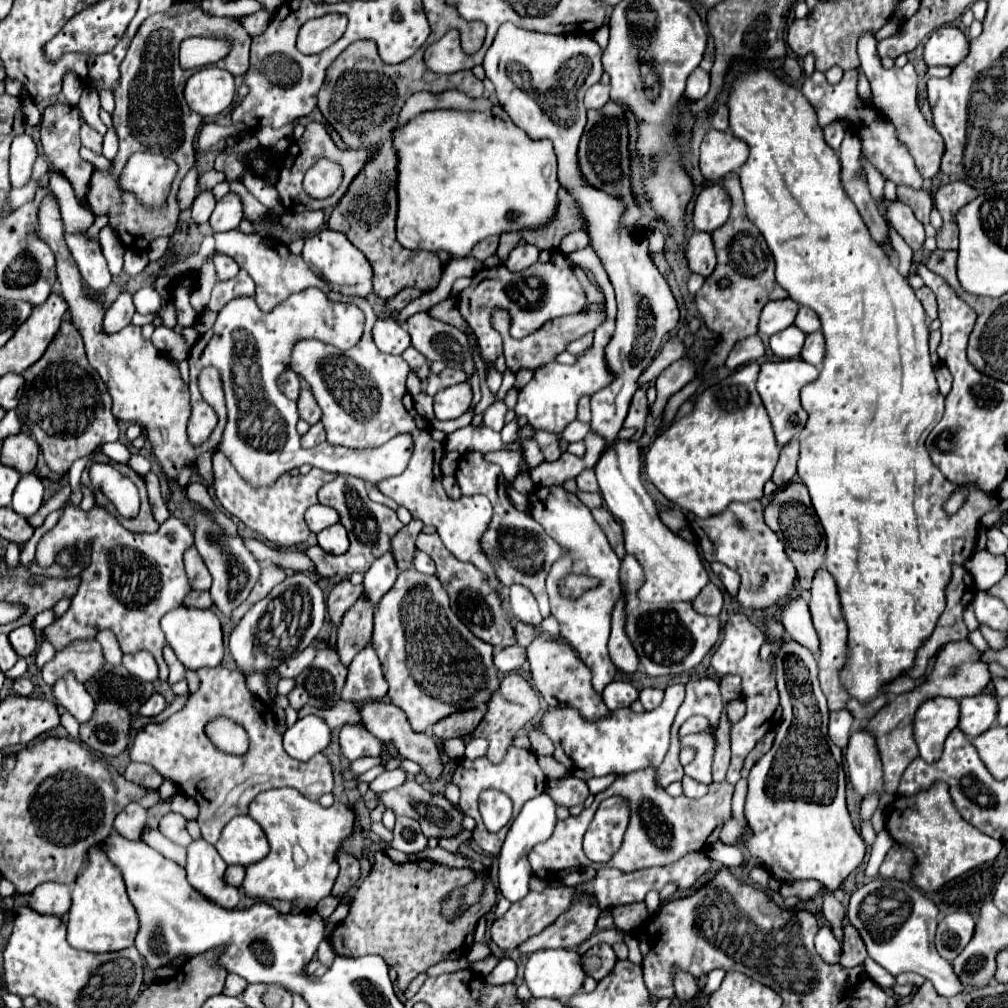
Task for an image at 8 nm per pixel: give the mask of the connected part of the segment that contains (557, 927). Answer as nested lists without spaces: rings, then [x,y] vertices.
[[[590,898],[576,902],[566,914],[562,914],[552,926],[542,930],[536,936],[530,936],[518,946],[520,954],[532,954],[546,948],[578,948],[596,928],[596,918],[600,910]]]

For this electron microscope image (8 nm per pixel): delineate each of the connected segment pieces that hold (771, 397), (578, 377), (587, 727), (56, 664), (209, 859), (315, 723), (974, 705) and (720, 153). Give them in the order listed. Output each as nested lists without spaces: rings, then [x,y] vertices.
[[[792,358],[792,360],[778,360],[778,362],[764,362],[760,366],[760,376],[756,382],[756,390],[762,398],[762,404],[770,416],[772,428],[774,428],[774,436],[778,446],[782,448],[784,444],[788,444],[794,436],[798,436],[798,432],[804,428],[808,414],[804,412],[804,408],[800,406],[800,390],[802,386],[806,386],[808,382],[818,378],[818,370],[804,362],[802,358]]]
[[[590,246],[584,248],[584,250],[572,252],[570,258],[574,262],[578,262],[582,268],[588,268],[594,274],[598,286],[602,288],[602,292],[606,296],[606,314],[608,314],[608,320],[594,332],[594,344],[592,344],[592,348],[588,352],[584,352],[582,356],[578,356],[578,364],[574,364],[574,366],[562,366],[558,362],[546,364],[540,370],[536,370],[534,376],[532,376],[532,380],[520,390],[518,404],[516,404],[516,416],[526,416],[528,422],[534,428],[548,430],[548,432],[554,432],[554,434],[560,434],[566,428],[566,424],[570,424],[576,418],[576,404],[578,404],[580,396],[584,396],[584,394],[592,396],[594,392],[598,392],[600,388],[604,388],[612,380],[612,376],[608,374],[606,362],[604,362],[604,348],[606,348],[606,344],[612,338],[612,333],[615,330],[617,313],[615,292],[612,290],[612,284],[610,284],[606,272],[604,272],[604,266],[602,266],[600,258],[596,256],[596,252]]]
[[[672,684],[666,688],[664,692],[664,700],[658,708],[654,708],[652,712],[644,712],[644,714],[636,714],[630,708],[620,708],[614,710],[610,718],[600,720],[600,722],[584,722],[582,716],[576,710],[570,708],[554,708],[544,712],[544,716],[540,718],[540,730],[556,744],[558,750],[564,750],[564,754],[572,760],[574,770],[582,770],[586,774],[586,778],[594,778],[594,776],[606,776],[610,772],[616,774],[630,774],[636,770],[646,770],[646,768],[658,768],[662,764],[662,758],[670,746],[670,726],[672,720],[676,716],[678,706],[684,702],[684,684]]]
[[[96,640],[72,642],[42,668],[42,678],[48,686],[54,686],[62,674],[74,674],[78,682],[92,678],[104,664],[102,648]]]
[[[198,840],[188,846],[186,876],[190,886],[200,890],[200,894],[210,902],[216,902],[226,910],[234,910],[240,904],[240,890],[224,882],[227,867],[214,845]]]
[[[304,716],[284,732],[284,750],[294,760],[310,760],[330,744],[330,728],[318,716]]]
[[[990,692],[962,698],[958,728],[970,738],[976,738],[978,734],[994,726],[996,714],[998,714],[998,698]]]
[[[708,130],[700,146],[700,172],[706,180],[718,182],[728,172],[738,170],[748,158],[748,144],[730,132]]]

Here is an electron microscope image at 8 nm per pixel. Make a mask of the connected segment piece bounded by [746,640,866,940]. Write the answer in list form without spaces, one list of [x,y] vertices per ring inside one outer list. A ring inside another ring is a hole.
[[[788,640],[786,646],[778,652],[776,656],[776,682],[778,682],[778,692],[780,692],[780,706],[784,708],[782,710],[782,720],[776,728],[776,740],[774,740],[774,746],[770,748],[770,752],[766,756],[762,756],[754,768],[750,770],[748,774],[748,798],[746,798],[746,818],[748,818],[748,830],[746,830],[746,846],[748,846],[748,852],[754,856],[754,858],[760,858],[768,870],[774,874],[774,878],[778,878],[780,882],[794,882],[794,880],[804,880],[804,878],[814,878],[818,882],[824,884],[824,918],[828,920],[832,932],[836,934],[836,940],[842,940],[842,920],[844,920],[844,906],[834,898],[834,890],[838,890],[844,882],[844,878],[862,862],[864,858],[864,852],[866,852],[866,844],[864,840],[860,838],[860,834],[856,832],[852,820],[850,820],[850,814],[846,810],[846,778],[844,778],[844,768],[842,768],[842,750],[838,746],[832,746],[832,740],[828,738],[828,706],[826,706],[826,698],[824,698],[824,692],[820,690],[820,684],[818,684],[818,662],[816,658],[812,656],[812,652],[804,650],[800,644],[796,644],[794,640]]]

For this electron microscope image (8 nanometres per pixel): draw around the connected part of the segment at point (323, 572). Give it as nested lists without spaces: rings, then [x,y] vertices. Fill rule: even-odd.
[[[338,476],[336,480],[328,482],[328,484],[324,484],[320,488],[318,500],[322,504],[328,504],[328,506],[332,506],[332,508],[338,510],[340,520],[342,520],[344,528],[348,530],[348,538],[350,538],[350,548],[348,548],[346,554],[332,555],[324,552],[319,545],[310,546],[310,548],[304,550],[304,554],[314,564],[314,572],[320,578],[332,578],[332,576],[344,576],[346,578],[352,572],[366,572],[376,558],[380,558],[382,554],[386,554],[390,550],[392,538],[402,528],[402,522],[398,520],[398,516],[396,516],[394,510],[390,510],[384,504],[376,504],[376,502],[372,502],[368,498],[364,480],[360,480],[360,478]]]

